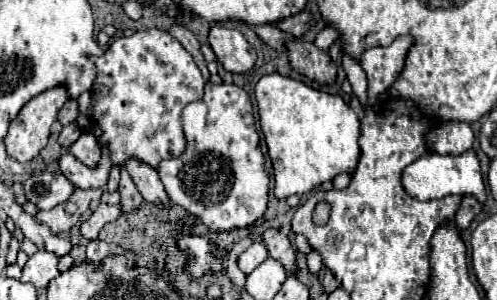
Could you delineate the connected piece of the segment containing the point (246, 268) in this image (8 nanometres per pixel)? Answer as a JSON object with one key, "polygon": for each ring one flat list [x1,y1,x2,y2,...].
{"polygon":[[251,243,251,245,245,249,245,253,239,257,239,269,249,275,249,273,251,273,255,267,259,267,267,257,269,257,269,253,267,253,267,249,265,249,263,243]]}

